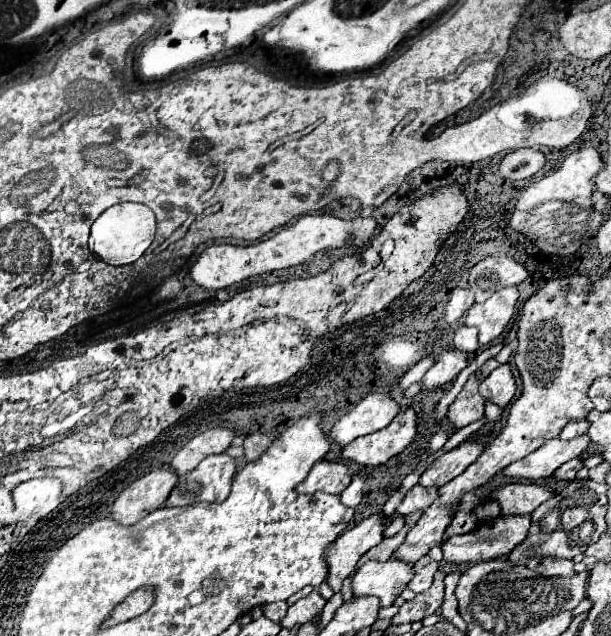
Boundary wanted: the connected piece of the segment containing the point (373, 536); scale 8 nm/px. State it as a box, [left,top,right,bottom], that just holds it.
[328,512,392,592]

